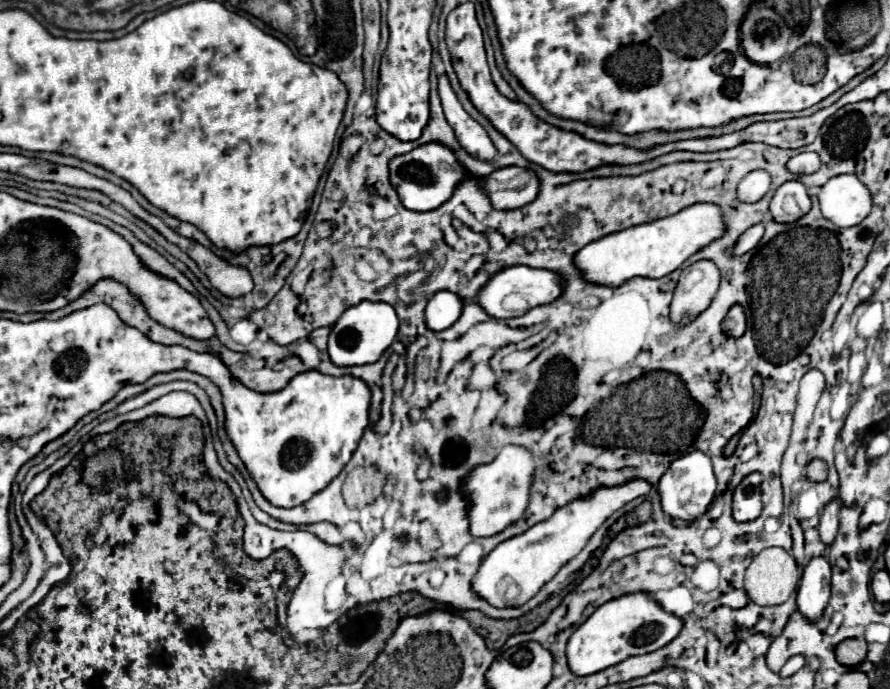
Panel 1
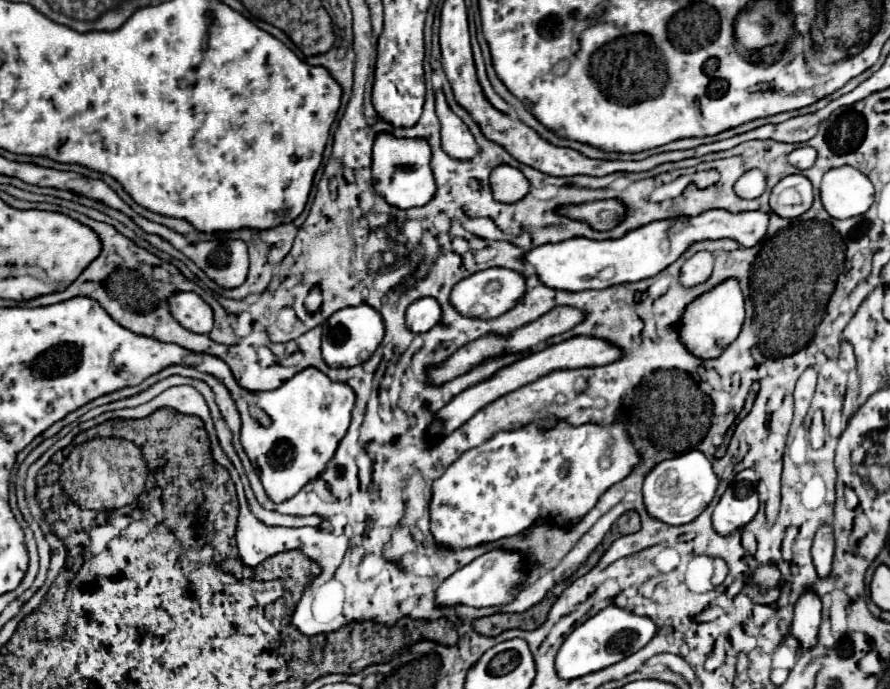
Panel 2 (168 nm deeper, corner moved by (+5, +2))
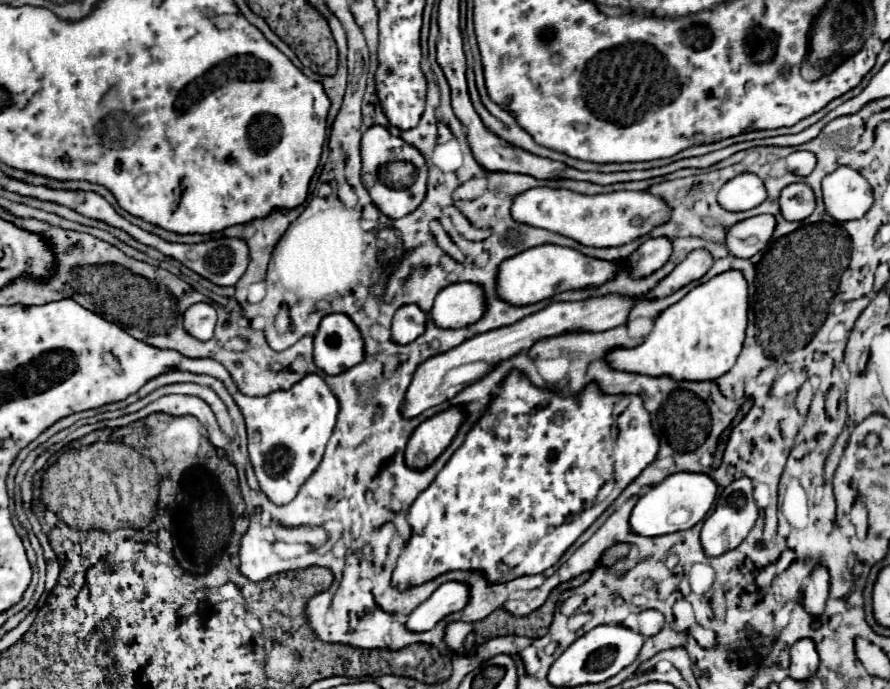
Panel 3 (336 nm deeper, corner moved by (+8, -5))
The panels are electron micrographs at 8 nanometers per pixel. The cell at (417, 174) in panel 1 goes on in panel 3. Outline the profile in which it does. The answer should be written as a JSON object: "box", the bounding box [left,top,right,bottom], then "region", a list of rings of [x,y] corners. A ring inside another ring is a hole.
{"box":[362,126,426,218],"region":[[[372,126],[362,136],[362,182],[368,190],[368,194],[372,196],[372,202],[380,208],[380,212],[384,216],[402,218],[402,216],[414,212],[426,196],[426,160],[420,154],[420,150],[416,150],[412,144],[404,142],[402,138],[392,136],[382,126]]]}

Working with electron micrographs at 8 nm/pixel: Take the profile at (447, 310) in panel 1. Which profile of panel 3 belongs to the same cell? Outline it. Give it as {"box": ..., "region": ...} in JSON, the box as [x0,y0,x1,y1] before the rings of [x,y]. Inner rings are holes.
{"box":[392,304,426,344],"region":[[[416,304],[402,306],[396,310],[392,320],[392,340],[398,344],[414,342],[420,334],[424,334],[426,320],[426,312],[422,312]]]}

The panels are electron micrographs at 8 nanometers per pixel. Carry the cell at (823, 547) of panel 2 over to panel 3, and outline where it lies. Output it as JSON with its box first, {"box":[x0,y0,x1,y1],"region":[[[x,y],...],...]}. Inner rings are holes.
{"box":[804,566,830,616],"region":[[[816,566],[812,570],[812,574],[806,580],[806,588],[804,588],[804,608],[818,616],[824,610],[826,598],[828,598],[828,586],[830,586],[830,576],[828,570],[824,566]]]}

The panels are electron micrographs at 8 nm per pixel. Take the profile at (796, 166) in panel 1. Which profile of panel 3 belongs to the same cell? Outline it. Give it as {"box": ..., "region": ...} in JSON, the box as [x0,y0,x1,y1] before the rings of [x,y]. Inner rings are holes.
{"box":[786,152,816,176],"region":[[[792,152],[786,158],[788,170],[798,176],[808,176],[816,166],[816,156],[812,152]]]}

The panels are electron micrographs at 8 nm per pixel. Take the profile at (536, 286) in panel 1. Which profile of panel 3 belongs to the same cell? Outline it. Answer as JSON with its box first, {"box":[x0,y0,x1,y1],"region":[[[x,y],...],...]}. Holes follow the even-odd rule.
{"box":[430,282,484,328],"region":[[[458,282],[450,284],[436,296],[430,316],[440,328],[464,328],[478,322],[484,310],[484,288],[474,282]]]}

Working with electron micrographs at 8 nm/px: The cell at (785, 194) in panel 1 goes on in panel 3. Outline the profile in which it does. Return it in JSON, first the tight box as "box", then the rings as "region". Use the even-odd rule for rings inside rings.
{"box":[780,184,814,222],"region":[[[790,184],[780,194],[780,212],[790,222],[808,218],[814,212],[814,206],[814,192],[808,184]]]}

